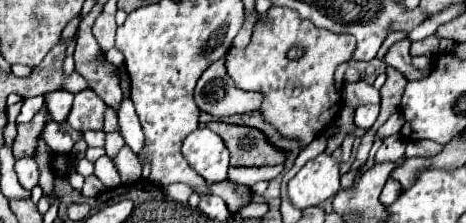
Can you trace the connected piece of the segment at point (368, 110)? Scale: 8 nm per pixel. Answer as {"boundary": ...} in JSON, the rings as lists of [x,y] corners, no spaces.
{"boundary":[[[368,105],[368,107],[358,107],[356,109],[356,115],[354,115],[354,123],[356,127],[362,127],[362,129],[370,129],[378,117],[378,111],[380,107],[378,105]]]}

